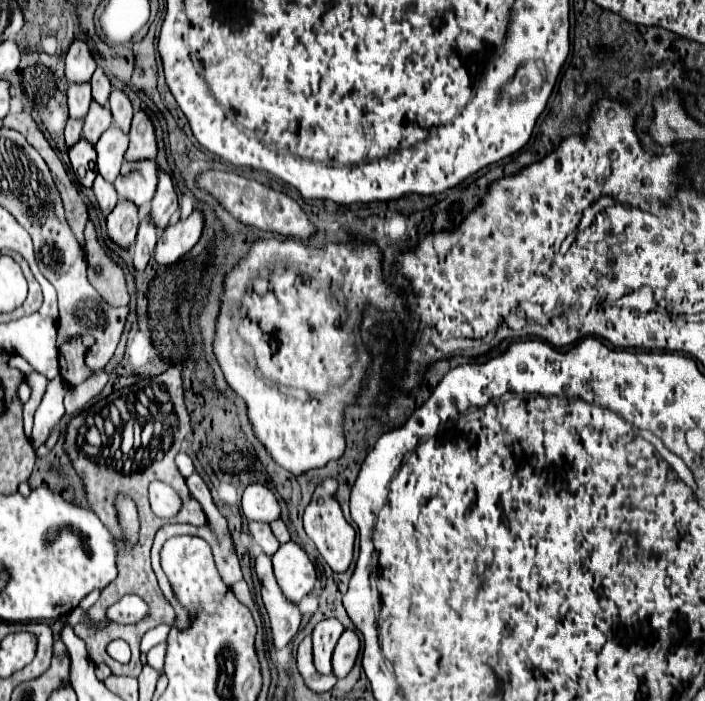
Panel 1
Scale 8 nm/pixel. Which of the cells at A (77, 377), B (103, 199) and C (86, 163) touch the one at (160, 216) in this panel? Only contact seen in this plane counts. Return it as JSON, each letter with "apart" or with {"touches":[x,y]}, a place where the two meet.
{"A":"apart","B":"apart","C":"apart"}

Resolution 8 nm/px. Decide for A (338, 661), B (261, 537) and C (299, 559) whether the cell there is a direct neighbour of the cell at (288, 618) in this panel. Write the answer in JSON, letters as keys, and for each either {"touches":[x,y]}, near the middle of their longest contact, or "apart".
{"A":"apart","B":{"touches":[264,552]},"C":{"touches":[278,584]}}

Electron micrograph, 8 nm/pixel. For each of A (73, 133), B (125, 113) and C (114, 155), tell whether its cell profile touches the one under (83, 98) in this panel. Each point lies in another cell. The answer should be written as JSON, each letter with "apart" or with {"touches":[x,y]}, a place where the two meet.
{"A":{"touches":[76,118]},"B":"apart","C":"apart"}

